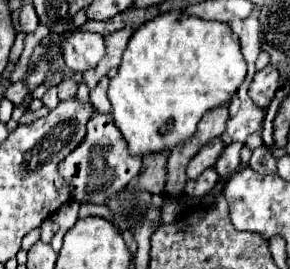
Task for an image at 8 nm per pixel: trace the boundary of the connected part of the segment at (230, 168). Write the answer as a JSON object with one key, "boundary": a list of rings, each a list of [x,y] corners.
{"boundary":[[[228,143],[224,157],[214,167],[220,177],[228,177],[240,167],[240,149],[242,149],[240,143]]]}

